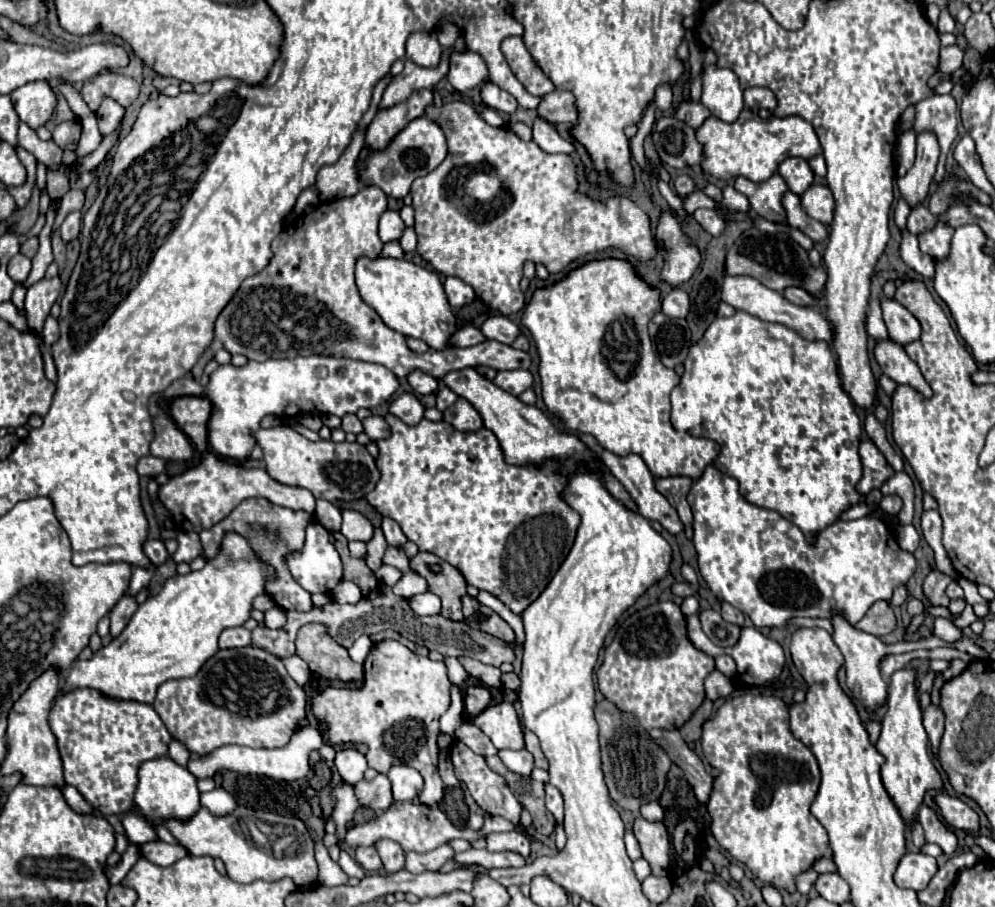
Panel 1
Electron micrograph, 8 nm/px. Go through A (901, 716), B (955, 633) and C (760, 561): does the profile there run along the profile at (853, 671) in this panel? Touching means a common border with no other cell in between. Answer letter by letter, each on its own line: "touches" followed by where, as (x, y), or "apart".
A: touches (887, 694)
B: touches (940, 639)
C: touches (843, 617)

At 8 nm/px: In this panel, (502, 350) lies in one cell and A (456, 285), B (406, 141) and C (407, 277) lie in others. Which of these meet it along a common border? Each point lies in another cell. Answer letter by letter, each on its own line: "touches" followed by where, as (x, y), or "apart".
A: apart
B: touches (377, 187)
C: touches (367, 302)

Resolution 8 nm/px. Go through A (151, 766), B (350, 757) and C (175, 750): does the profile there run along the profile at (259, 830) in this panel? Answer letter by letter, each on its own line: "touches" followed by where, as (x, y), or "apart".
A: touches (181, 818)
B: apart
C: apart

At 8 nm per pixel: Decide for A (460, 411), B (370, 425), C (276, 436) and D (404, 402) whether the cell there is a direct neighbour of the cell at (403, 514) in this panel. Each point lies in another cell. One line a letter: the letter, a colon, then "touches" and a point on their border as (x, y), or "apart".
A: touches (459, 430)
B: touches (389, 429)
C: touches (377, 480)
D: touches (404, 421)

